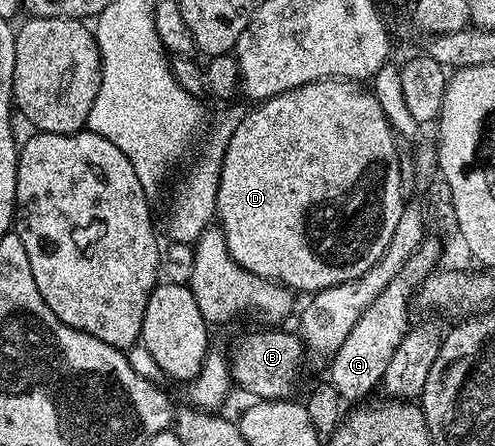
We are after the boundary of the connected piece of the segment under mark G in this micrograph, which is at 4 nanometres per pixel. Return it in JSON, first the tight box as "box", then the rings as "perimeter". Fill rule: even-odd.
{"box":[328,238,442,401],"perimeter":[[[433,238],[422,241],[418,251],[412,253],[406,259],[402,269],[389,280],[376,302],[372,302],[360,316],[356,318],[356,324],[352,330],[348,330],[348,338],[336,350],[330,364],[330,376],[328,382],[336,386],[336,390],[342,395],[343,401],[363,401],[368,392],[377,389],[384,378],[384,370],[388,370],[388,362],[392,362],[392,354],[396,354],[396,346],[404,338],[404,334],[410,331],[410,300],[415,299],[416,293],[421,288],[431,272],[435,271],[438,255],[442,248]]]}

